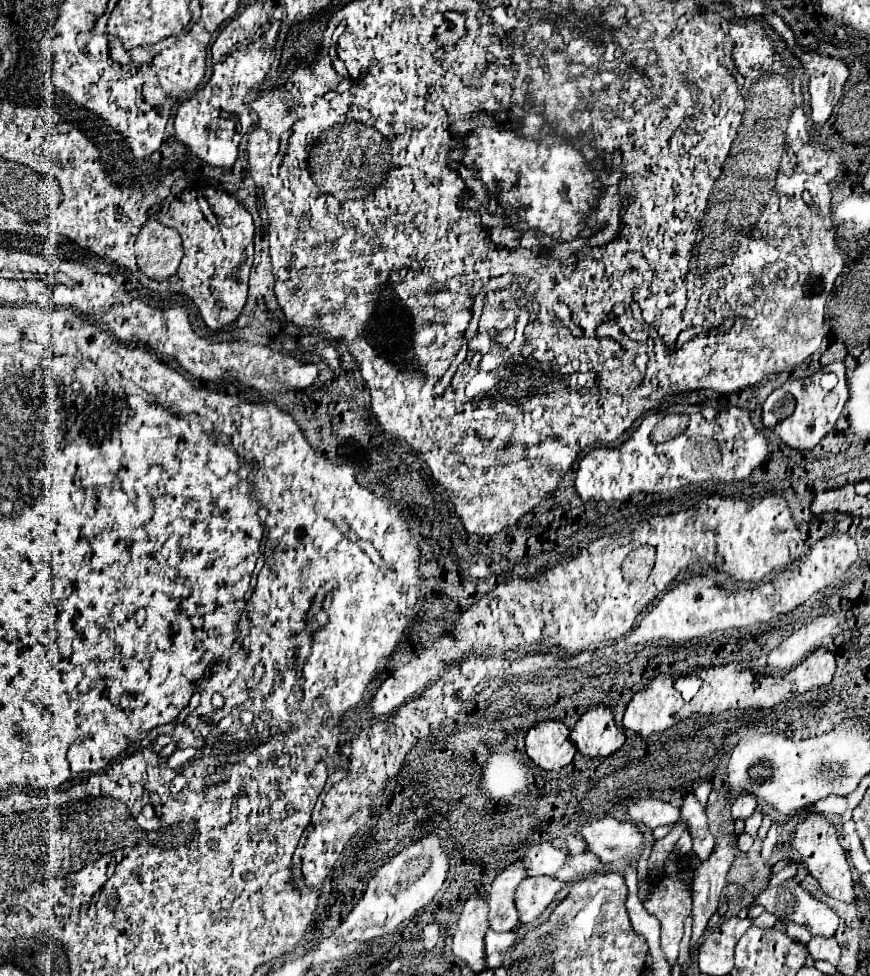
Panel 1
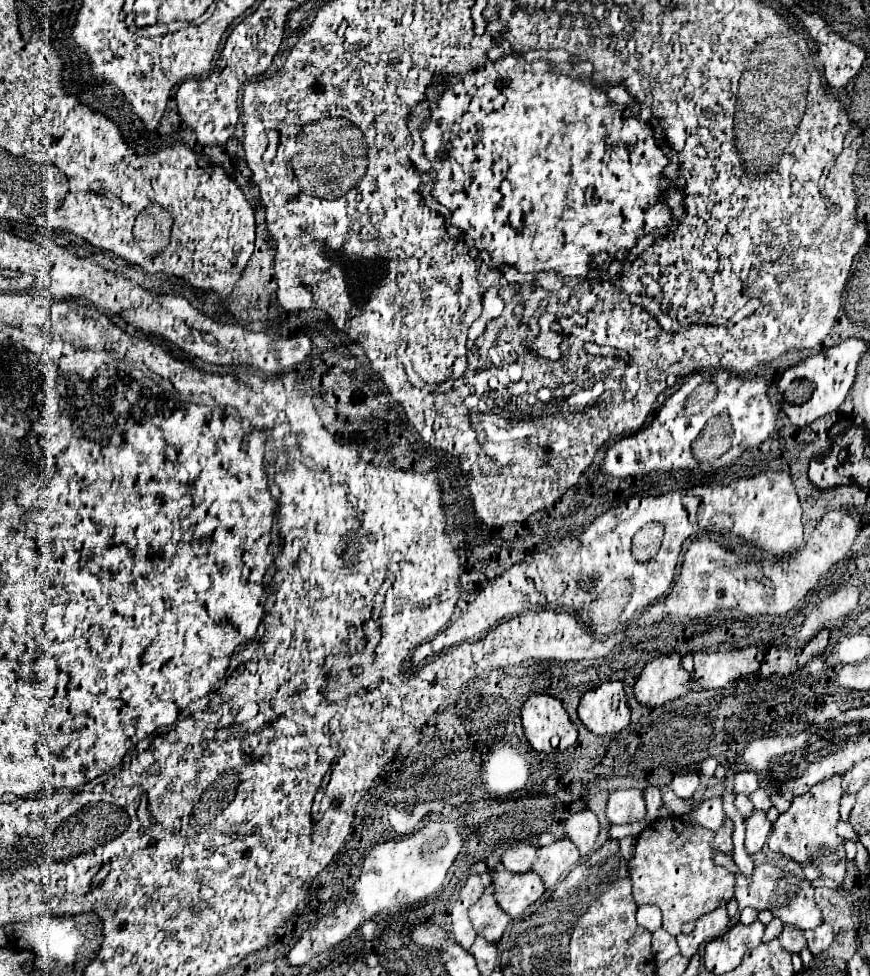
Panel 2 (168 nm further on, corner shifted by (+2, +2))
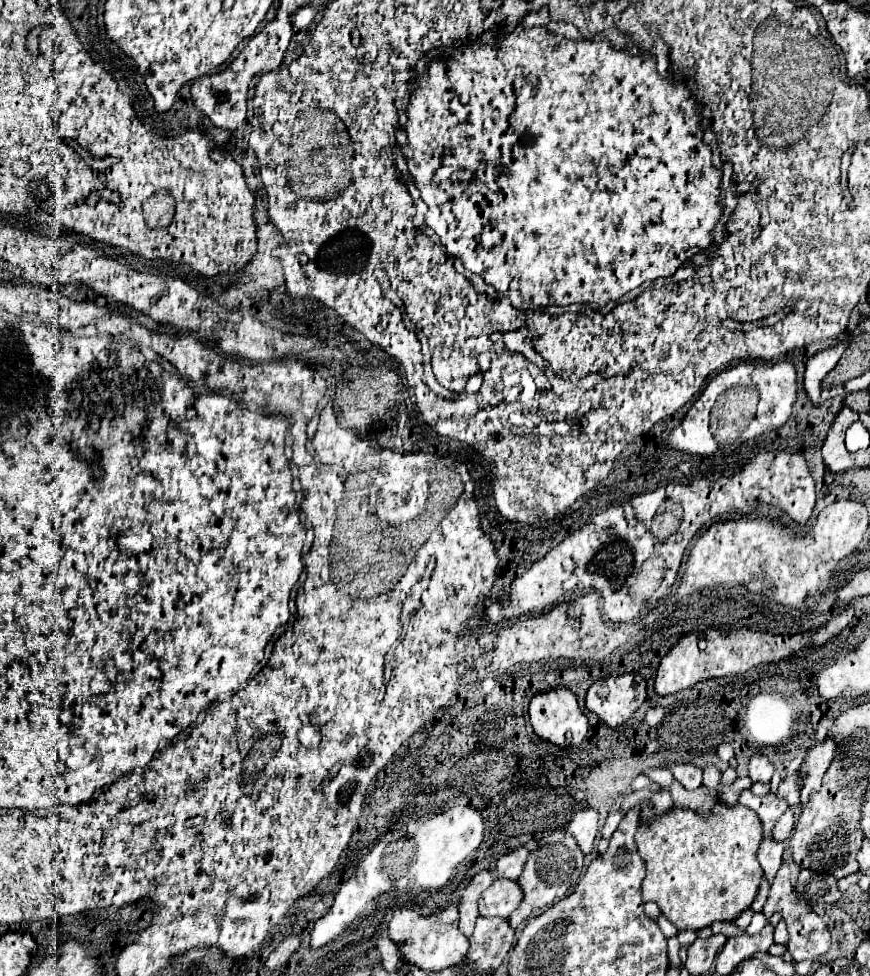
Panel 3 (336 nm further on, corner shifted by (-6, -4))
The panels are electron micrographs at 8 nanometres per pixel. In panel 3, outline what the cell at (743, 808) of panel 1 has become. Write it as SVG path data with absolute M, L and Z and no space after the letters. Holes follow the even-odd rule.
M763 753L753 755L749 761L749 777L759 783L769 783L771 775L773 775L773 763Z

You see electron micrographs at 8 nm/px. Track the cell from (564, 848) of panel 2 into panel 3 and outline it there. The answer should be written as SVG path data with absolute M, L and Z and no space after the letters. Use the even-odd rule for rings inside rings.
M553 831L553 835L545 835L545 839L537 843L537 847L527 847L527 851L529 851L529 859L517 881L523 891L523 901L517 907L517 911L513 911L513 915L509 915L507 919L513 929L517 929L523 921L539 915L559 899L567 897L569 889L583 875L583 853L577 847L575 839L567 835L567 831Z

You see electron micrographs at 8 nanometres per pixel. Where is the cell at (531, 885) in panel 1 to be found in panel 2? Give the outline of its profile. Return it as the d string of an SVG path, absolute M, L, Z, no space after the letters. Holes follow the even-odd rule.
M495 871L493 885L497 903L513 919L523 915L523 911L545 893L545 883L533 871L521 875L509 871Z

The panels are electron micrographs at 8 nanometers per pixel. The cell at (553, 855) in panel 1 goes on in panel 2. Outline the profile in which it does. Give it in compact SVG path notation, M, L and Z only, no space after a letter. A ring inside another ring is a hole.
M519 845L515 849L509 849L503 853L503 859L501 859L501 863L511 873L531 871L533 861L537 861L537 847L533 847L533 845Z

